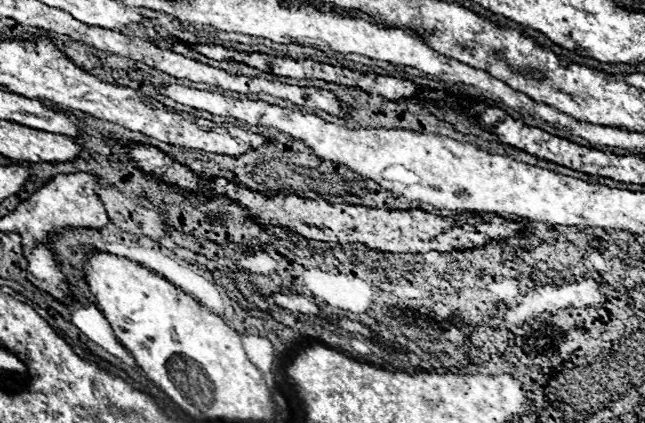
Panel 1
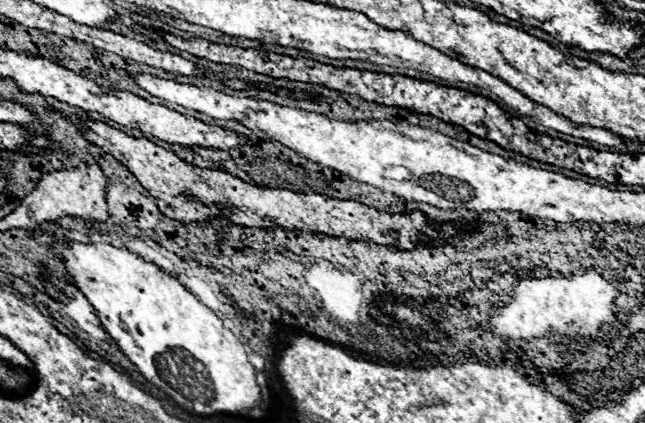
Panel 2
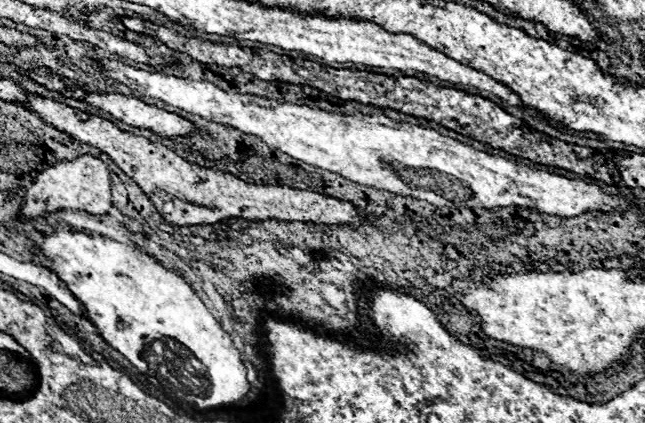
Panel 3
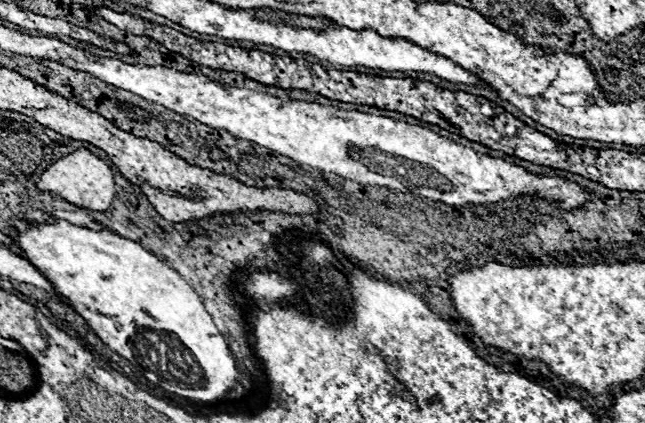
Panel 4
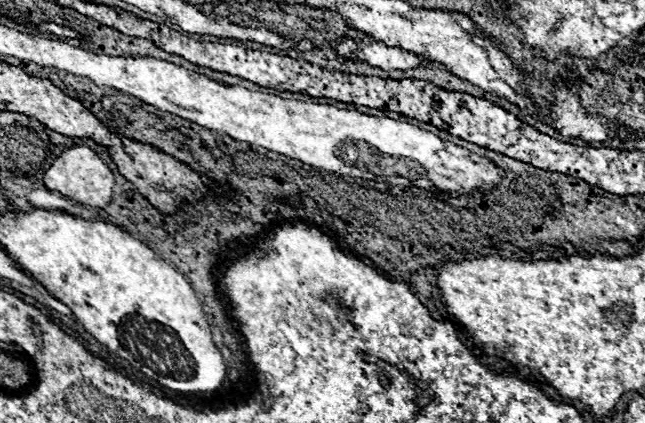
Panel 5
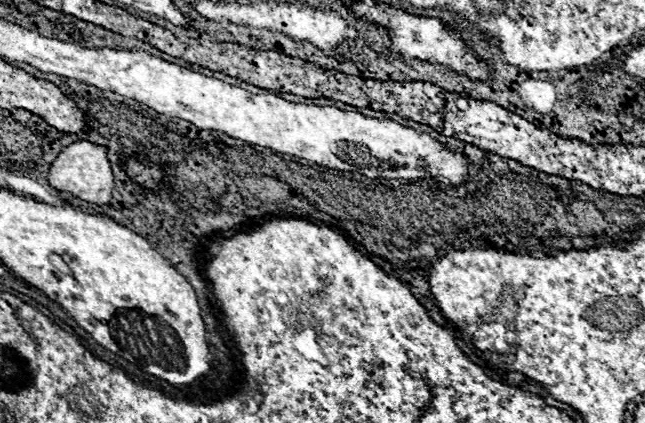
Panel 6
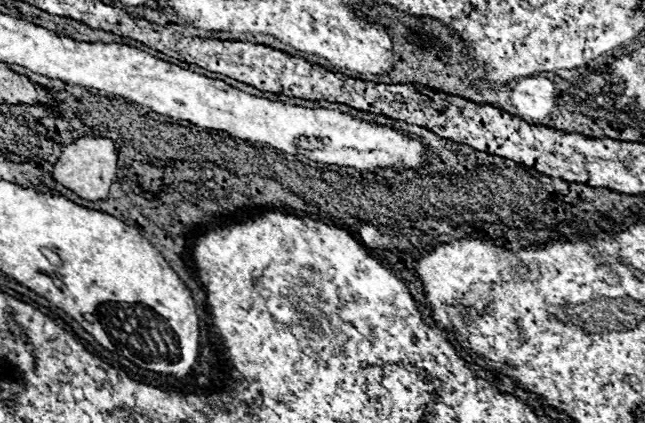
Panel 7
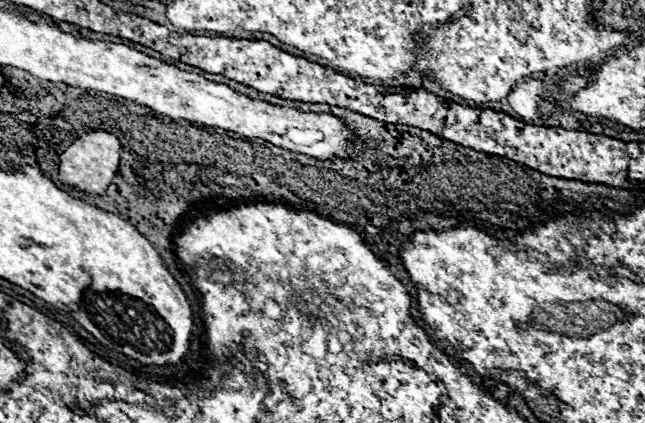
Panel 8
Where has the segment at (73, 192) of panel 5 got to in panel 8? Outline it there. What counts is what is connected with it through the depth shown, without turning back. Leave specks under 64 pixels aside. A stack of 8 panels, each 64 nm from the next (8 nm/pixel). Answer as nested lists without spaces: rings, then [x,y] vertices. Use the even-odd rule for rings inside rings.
[[[92,130],[88,134],[80,136],[60,156],[60,180],[80,188],[82,192],[92,192],[92,194],[104,192],[108,188],[108,184],[112,182],[114,174],[118,172],[120,152],[122,152],[122,144],[116,134],[106,132],[106,130]]]

